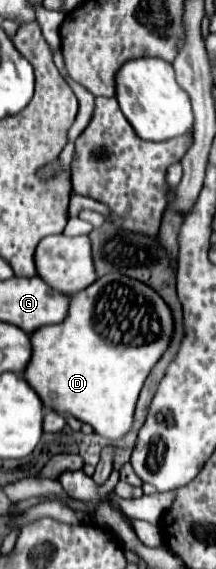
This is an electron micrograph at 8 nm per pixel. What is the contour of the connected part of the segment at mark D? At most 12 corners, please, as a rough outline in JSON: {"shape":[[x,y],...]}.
{"shape":[[113,271],[31,335],[47,407],[117,443],[171,337],[147,283]]}

